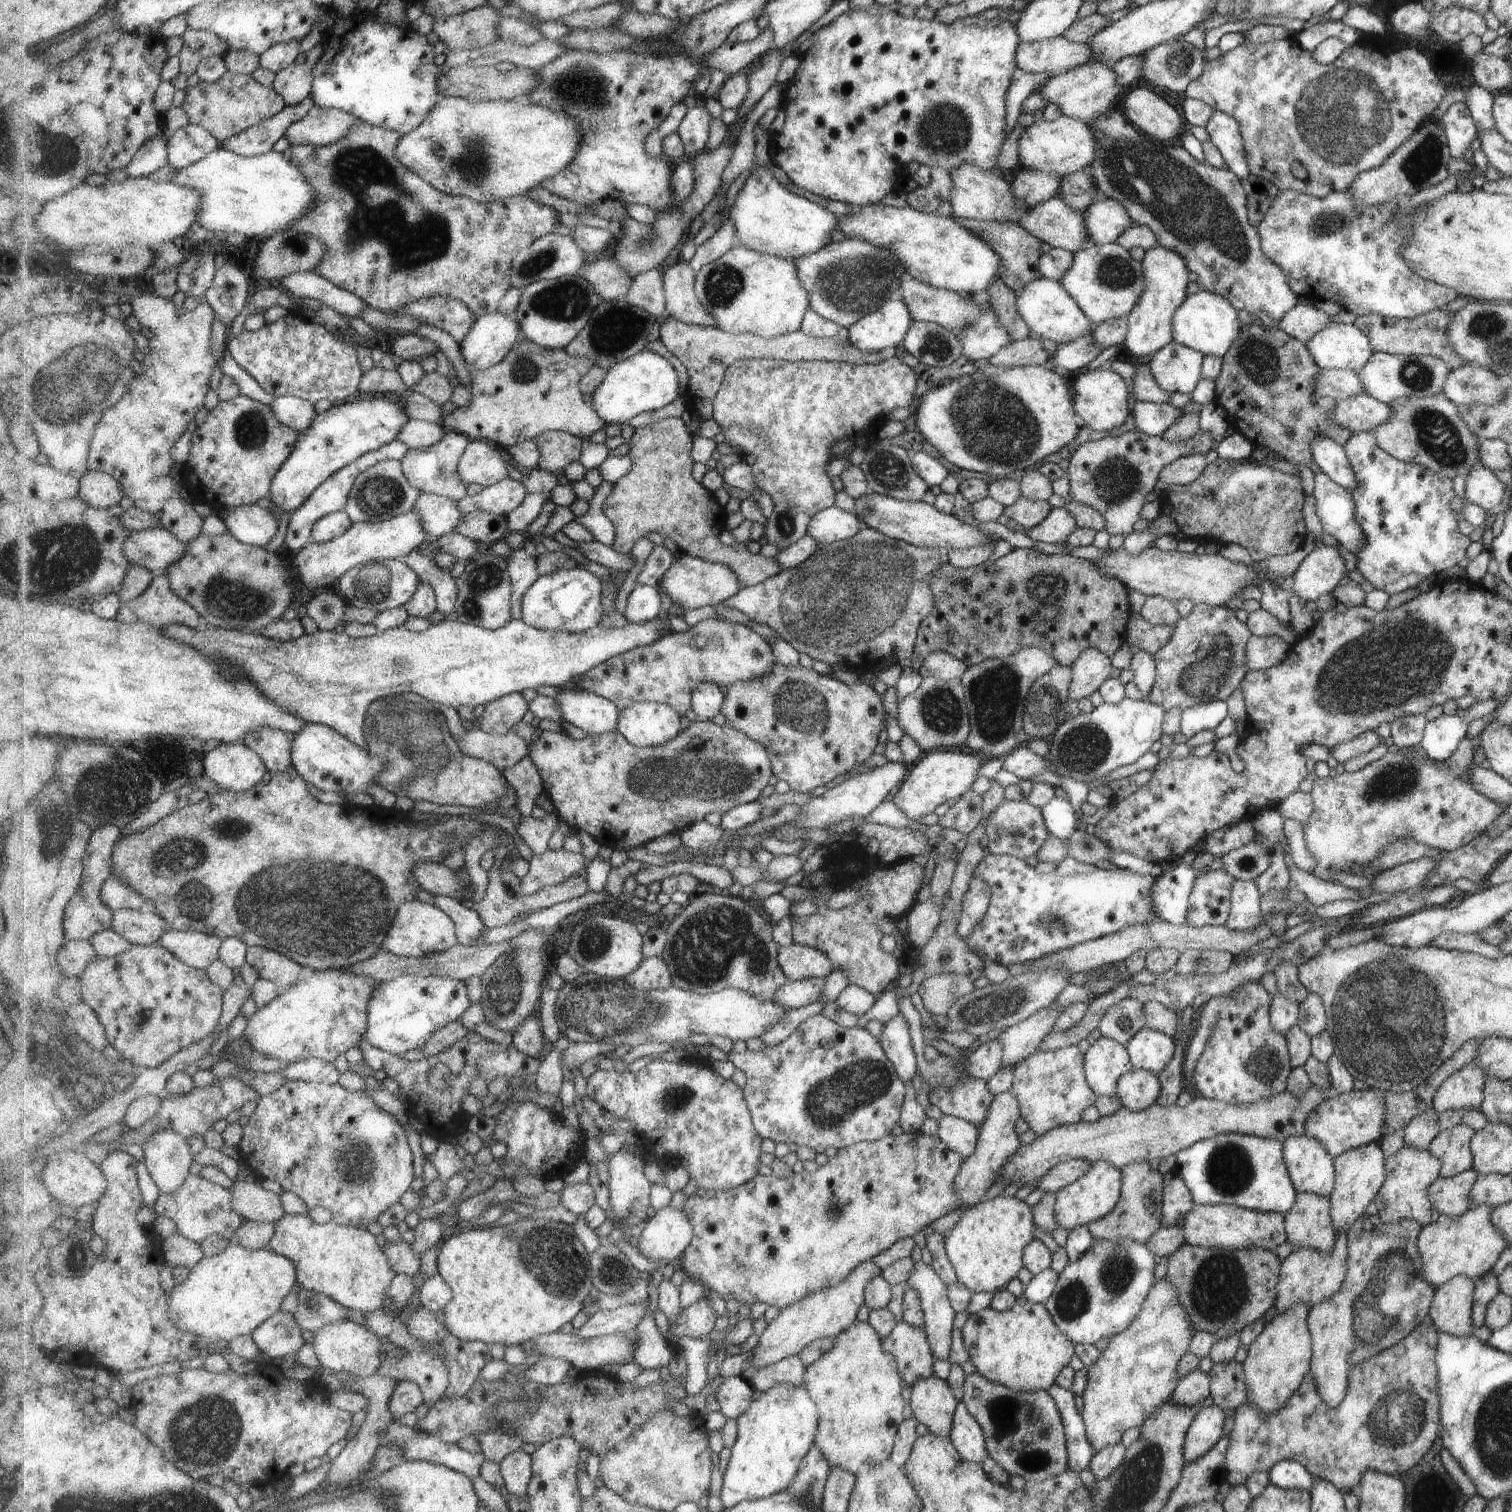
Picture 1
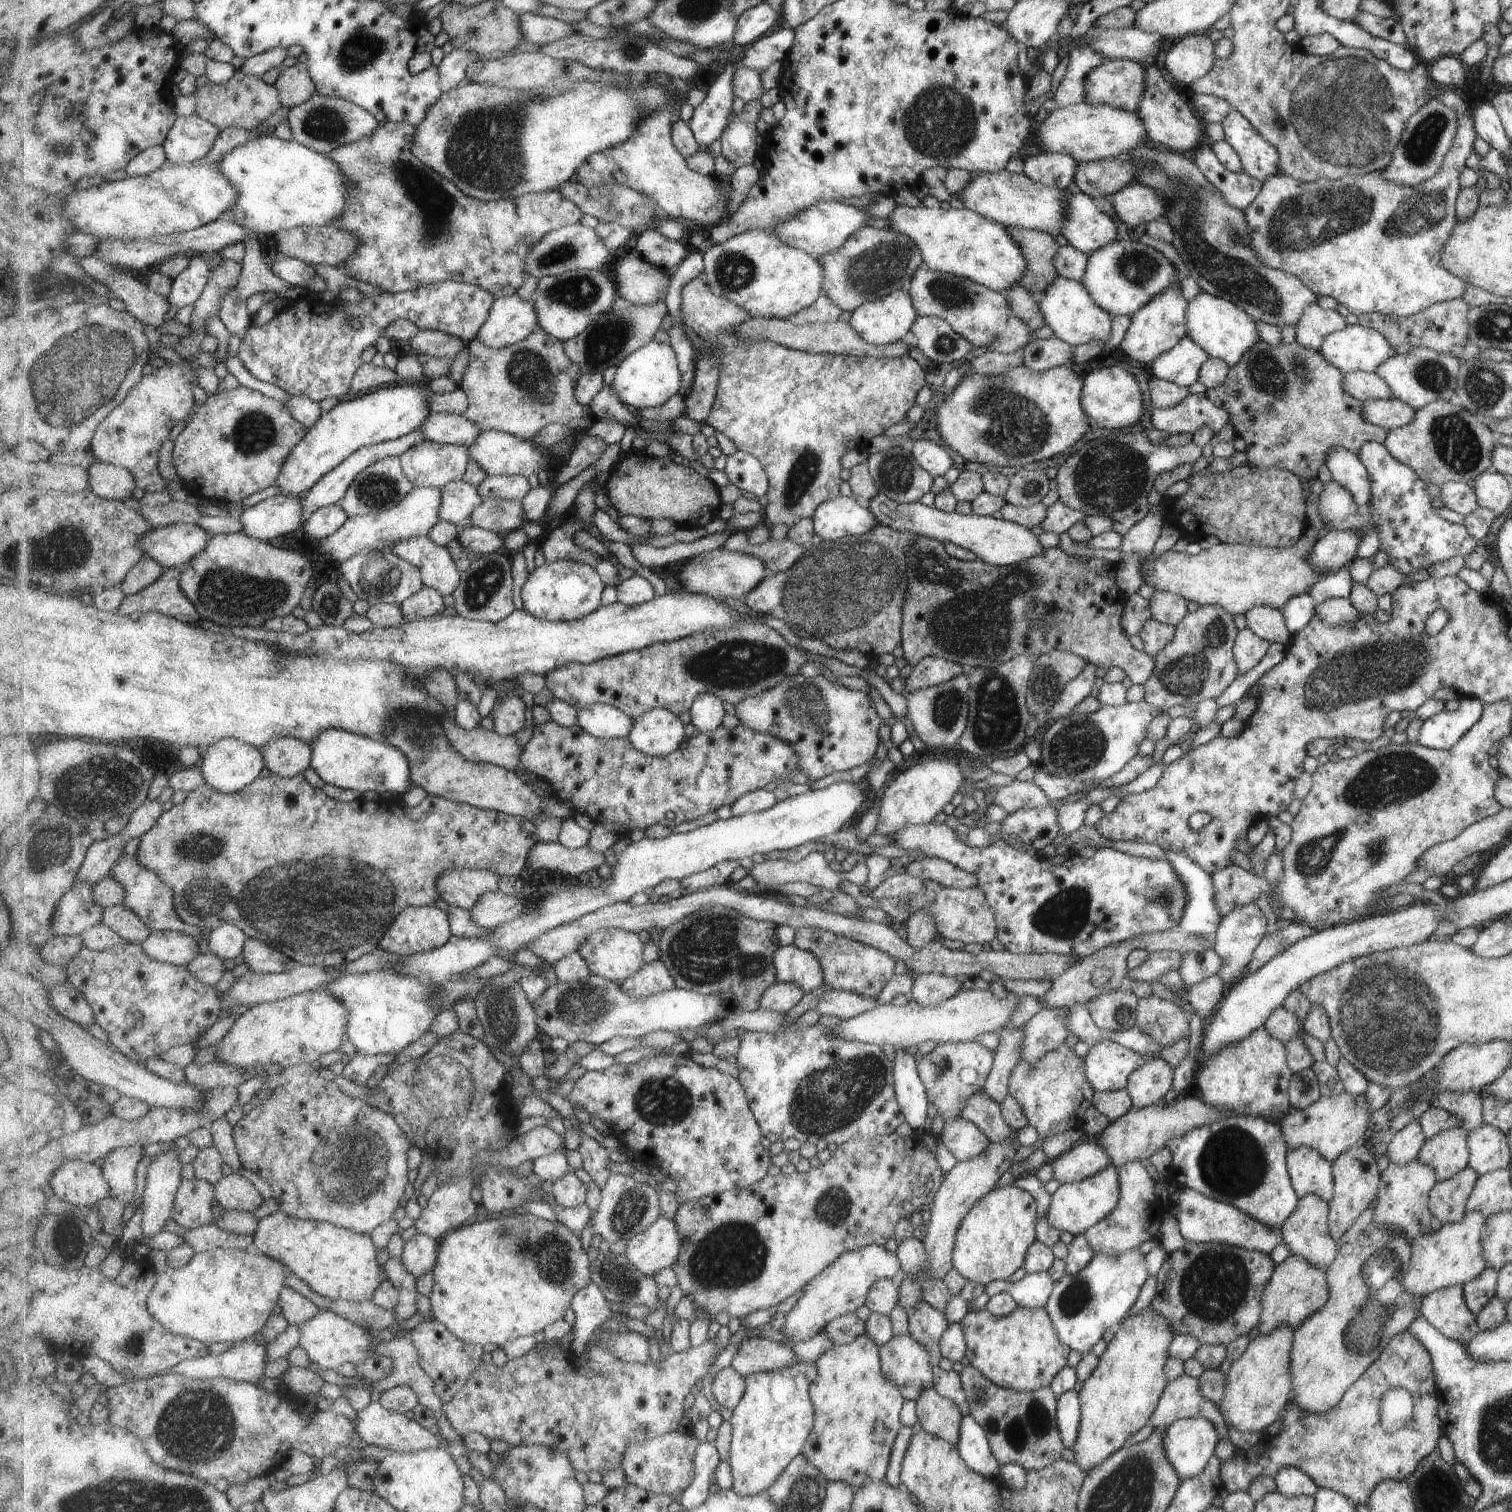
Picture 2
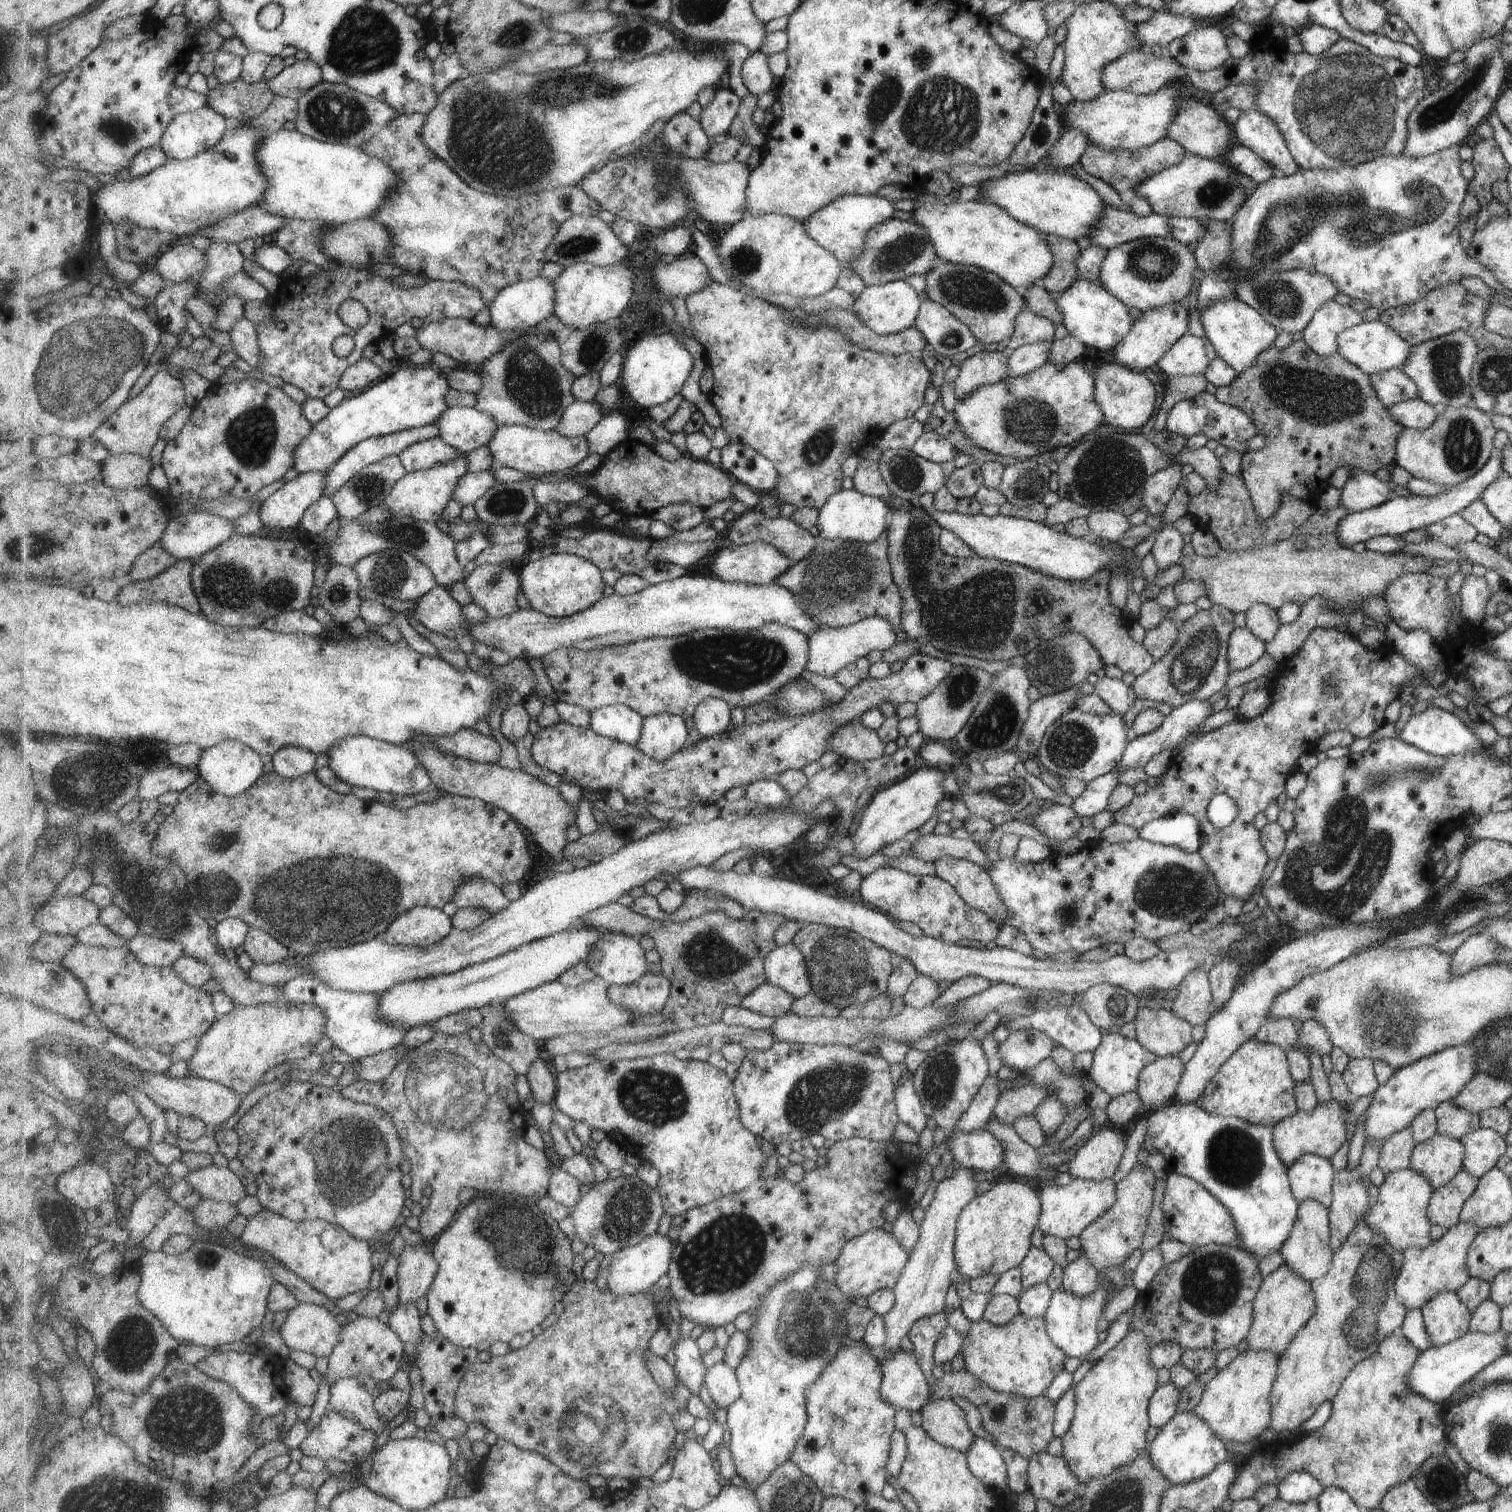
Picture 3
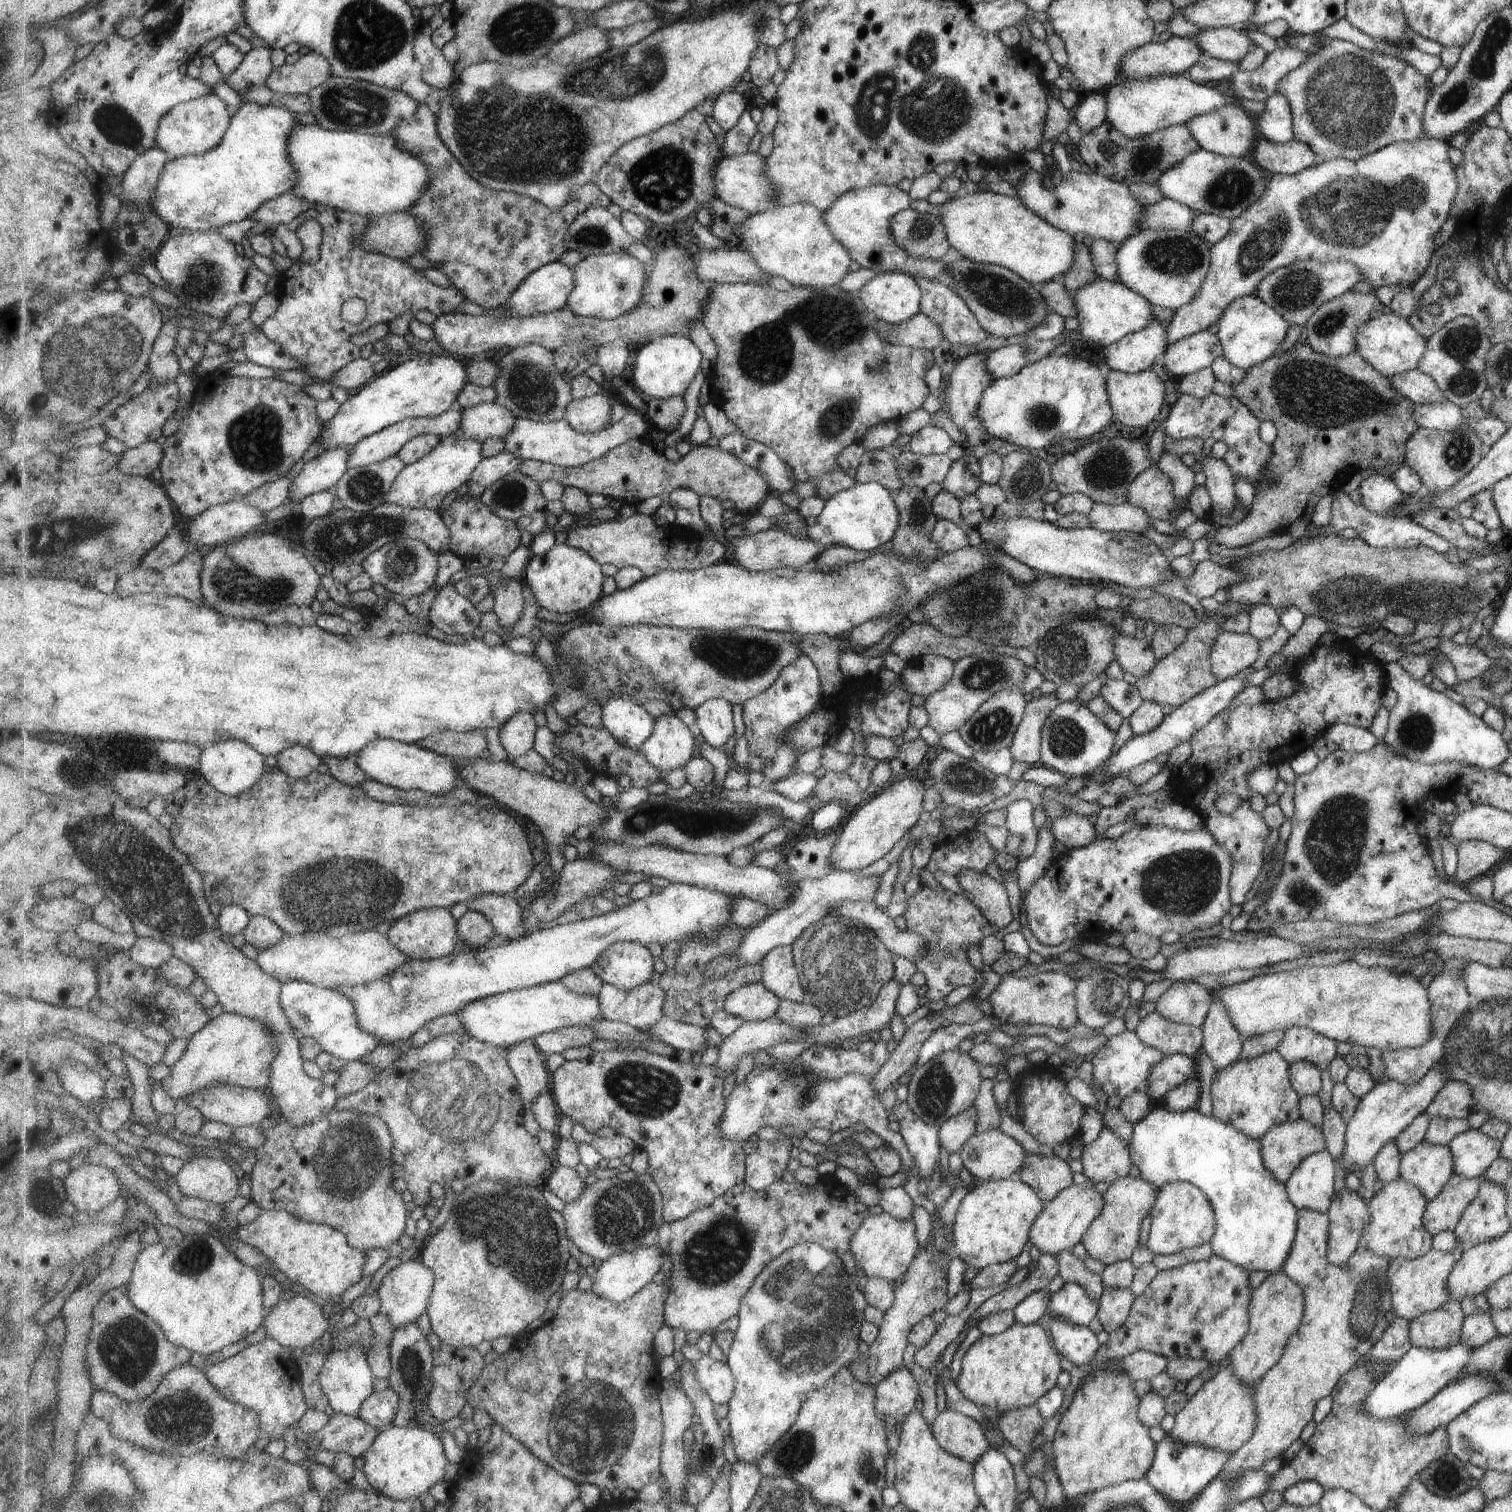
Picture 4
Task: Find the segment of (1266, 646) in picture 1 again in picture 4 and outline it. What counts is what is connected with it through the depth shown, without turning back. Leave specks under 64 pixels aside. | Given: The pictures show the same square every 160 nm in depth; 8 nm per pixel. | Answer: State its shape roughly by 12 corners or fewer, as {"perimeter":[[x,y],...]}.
{"perimeter":[[1221,630],[1210,650],[1217,680],[1250,667],[1260,643],[1248,632]]}

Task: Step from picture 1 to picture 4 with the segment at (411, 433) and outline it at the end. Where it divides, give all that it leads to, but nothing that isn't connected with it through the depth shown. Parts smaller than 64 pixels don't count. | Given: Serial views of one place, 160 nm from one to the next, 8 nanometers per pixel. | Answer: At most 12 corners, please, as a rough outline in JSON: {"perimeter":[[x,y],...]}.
{"perimeter":[[495,401],[464,410],[454,434],[484,443],[506,437],[517,419]]}

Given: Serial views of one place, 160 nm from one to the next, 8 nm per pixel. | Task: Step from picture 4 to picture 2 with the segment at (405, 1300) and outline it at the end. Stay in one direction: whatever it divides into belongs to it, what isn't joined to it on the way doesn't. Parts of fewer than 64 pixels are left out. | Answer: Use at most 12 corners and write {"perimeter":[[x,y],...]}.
{"perimeter":[[419,1233],[407,1241],[402,1256],[418,1280],[438,1265],[435,1238]]}

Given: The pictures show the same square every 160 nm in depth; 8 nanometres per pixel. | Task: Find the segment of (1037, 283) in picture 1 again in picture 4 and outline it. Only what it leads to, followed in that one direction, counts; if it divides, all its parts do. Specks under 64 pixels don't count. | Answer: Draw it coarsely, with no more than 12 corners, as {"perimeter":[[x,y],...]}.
{"perimeter":[[1095,279],[1072,292],[1077,332],[1109,346],[1155,319],[1150,302]]}

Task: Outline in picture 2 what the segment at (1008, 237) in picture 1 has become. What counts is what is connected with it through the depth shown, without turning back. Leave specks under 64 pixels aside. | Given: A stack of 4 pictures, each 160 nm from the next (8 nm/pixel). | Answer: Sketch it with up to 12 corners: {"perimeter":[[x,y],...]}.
{"perimeter":[[1008,229],[1028,265],[1017,283],[1038,299],[1058,276],[1061,241],[1049,233]]}

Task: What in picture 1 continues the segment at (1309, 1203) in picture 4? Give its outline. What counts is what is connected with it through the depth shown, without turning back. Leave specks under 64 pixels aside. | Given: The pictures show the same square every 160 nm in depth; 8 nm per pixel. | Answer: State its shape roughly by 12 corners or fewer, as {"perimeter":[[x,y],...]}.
{"perimeter":[[1291,1135],[1282,1153],[1297,1193],[1329,1196],[1330,1153]]}

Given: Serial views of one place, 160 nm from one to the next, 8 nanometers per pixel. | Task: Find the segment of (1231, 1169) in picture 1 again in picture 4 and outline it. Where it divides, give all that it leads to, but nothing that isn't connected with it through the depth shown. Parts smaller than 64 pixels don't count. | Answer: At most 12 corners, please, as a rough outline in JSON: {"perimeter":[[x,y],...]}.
{"perimeter":[[1197,1108],[1134,1124],[1131,1162],[1214,1209],[1213,1255],[1278,1271],[1294,1242],[1261,1144]]}

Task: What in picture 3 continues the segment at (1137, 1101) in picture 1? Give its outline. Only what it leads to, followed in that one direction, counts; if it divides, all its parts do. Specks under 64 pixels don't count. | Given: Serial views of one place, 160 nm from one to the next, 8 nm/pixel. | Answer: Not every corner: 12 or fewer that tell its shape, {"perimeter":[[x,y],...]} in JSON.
{"perimeter":[[1158,1057],[1139,1071],[1135,1092],[1144,1110],[1173,1100],[1185,1065]]}

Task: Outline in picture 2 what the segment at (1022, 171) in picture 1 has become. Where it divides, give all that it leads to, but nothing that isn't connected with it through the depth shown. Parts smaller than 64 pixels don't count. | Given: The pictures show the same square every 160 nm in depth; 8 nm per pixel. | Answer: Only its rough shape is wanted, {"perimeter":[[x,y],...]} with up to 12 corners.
{"perimeter":[[1065,152],[1032,153],[1022,174],[1049,188],[1072,188],[1077,160]]}

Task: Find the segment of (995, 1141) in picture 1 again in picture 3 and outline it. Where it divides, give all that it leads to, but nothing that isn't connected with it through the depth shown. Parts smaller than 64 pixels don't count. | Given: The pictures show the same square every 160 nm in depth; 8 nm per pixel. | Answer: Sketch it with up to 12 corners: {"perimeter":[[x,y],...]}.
{"perimeter":[[973,1169],[937,1183],[882,1316],[880,1360],[917,1320],[943,1310]]}

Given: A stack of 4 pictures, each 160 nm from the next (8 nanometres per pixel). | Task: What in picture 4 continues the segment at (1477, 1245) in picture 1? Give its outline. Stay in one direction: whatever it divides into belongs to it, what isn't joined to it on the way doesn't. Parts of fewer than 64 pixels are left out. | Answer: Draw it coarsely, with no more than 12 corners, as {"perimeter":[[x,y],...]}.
{"perimeter":[[1431,1248],[1388,1276],[1396,1317],[1410,1321],[1449,1298],[1462,1256]]}

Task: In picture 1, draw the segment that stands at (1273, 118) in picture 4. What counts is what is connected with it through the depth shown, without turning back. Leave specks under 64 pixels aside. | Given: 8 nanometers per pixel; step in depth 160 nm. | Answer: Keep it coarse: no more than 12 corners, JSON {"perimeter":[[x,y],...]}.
{"perimeter":[[1213,111],[1203,128],[1239,179],[1249,175],[1237,121]]}

